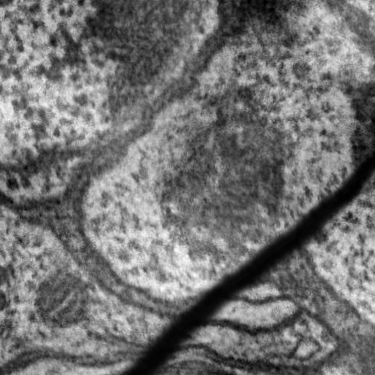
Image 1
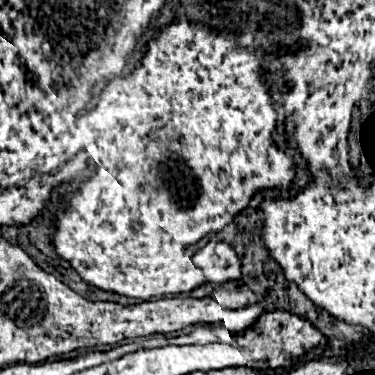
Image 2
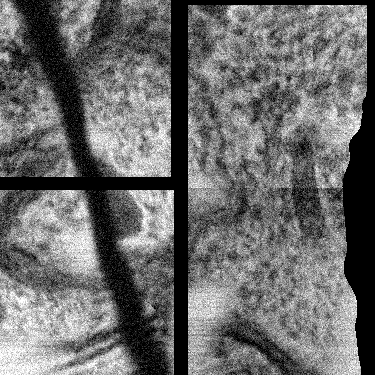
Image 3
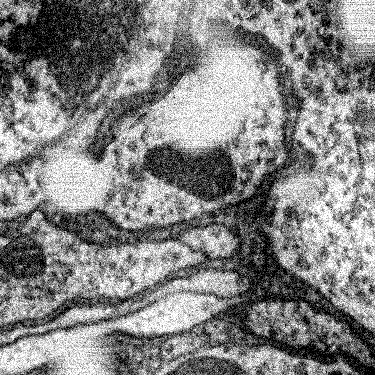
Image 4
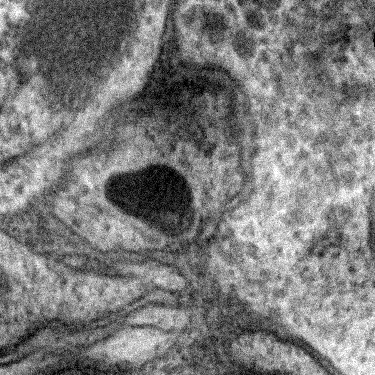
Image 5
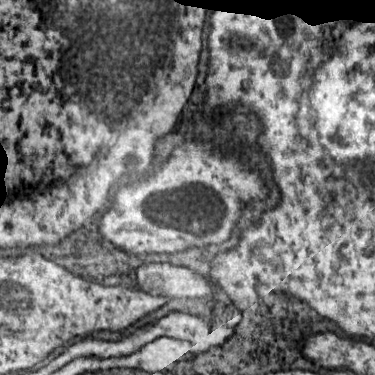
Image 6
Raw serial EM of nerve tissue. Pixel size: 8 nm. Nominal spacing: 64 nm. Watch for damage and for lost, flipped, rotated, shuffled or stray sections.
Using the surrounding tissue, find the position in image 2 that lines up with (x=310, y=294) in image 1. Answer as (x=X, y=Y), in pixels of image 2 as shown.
(x=286, y=294)

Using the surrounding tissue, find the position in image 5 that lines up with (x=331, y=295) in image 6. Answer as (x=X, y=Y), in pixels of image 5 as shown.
(x=264, y=300)

